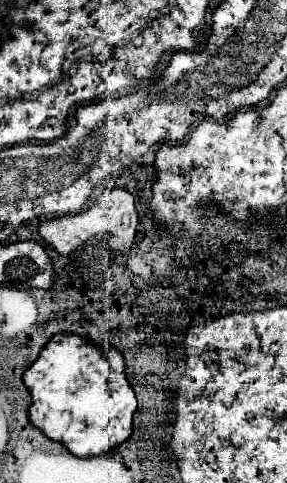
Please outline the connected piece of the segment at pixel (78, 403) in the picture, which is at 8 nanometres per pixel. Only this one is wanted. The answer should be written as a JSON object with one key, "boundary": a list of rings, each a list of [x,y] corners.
{"boundary":[[[55,334],[23,374],[31,394],[29,422],[79,458],[99,456],[117,448],[131,436],[133,414],[137,410],[133,388],[129,388],[123,370],[123,356],[115,348],[105,356],[79,334]]]}

